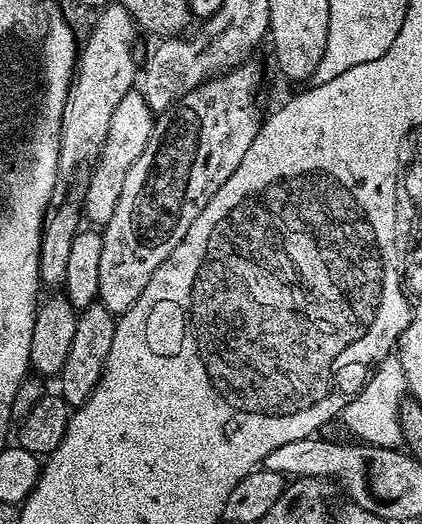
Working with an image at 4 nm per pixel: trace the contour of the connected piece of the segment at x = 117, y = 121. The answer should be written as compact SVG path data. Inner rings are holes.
M141 89L129 90L120 99L120 104L116 104L116 112L112 112L112 120L108 120L108 136L102 151L92 164L94 175L81 195L82 212L91 227L104 228L108 220L112 220L112 212L116 212L116 200L120 200L120 191L124 188L124 176L128 176L128 168L140 160L144 148L148 148L155 117L156 111L148 108L148 100L142 95Z

